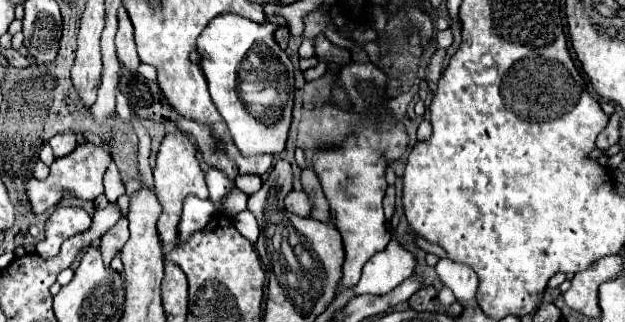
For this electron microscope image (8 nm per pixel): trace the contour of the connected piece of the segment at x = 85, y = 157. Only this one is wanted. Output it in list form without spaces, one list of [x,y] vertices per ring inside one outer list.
[[[103,140],[101,144],[93,144],[93,142],[77,144],[77,148],[71,154],[57,158],[51,164],[51,168],[49,168],[51,172],[45,180],[29,178],[25,182],[25,194],[31,204],[31,210],[35,214],[41,214],[41,212],[53,208],[55,202],[61,200],[63,190],[73,192],[79,200],[95,200],[99,194],[103,194],[103,174],[105,174],[109,162],[111,162],[111,146],[107,140]]]

